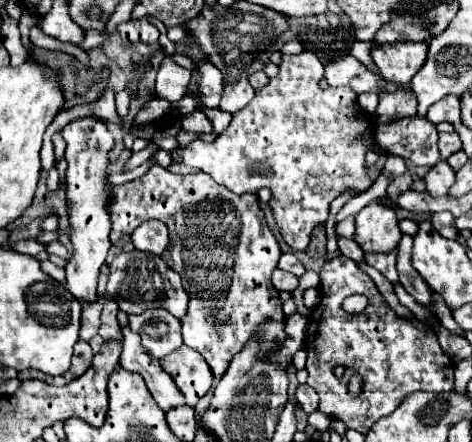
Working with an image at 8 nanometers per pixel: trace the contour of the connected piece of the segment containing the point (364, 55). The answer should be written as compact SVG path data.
M356 41L350 53L352 53L352 55L358 59L358 61L362 61L362 63L364 63L368 69L376 71L376 65L374 65L374 61L372 61L372 57L370 57L370 49L372 49L372 45L370 45L370 43Z

